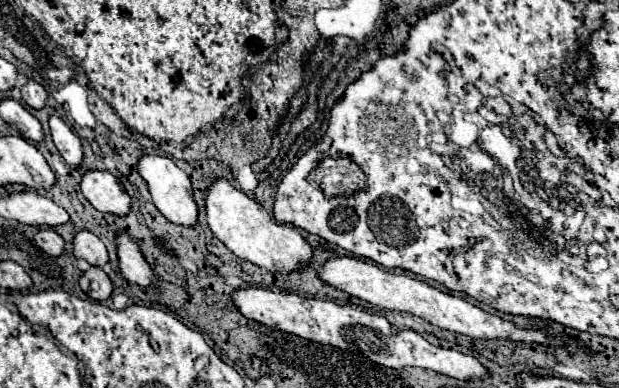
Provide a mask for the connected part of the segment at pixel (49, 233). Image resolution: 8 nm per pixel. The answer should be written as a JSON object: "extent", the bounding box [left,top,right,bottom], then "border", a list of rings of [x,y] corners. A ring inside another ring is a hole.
{"extent":[34,227,64,257],"border":[[[52,227],[40,229],[40,231],[36,233],[34,241],[36,241],[36,245],[38,245],[44,253],[48,253],[48,255],[52,255],[52,257],[58,257],[58,255],[64,251],[64,239],[62,239]]]}

